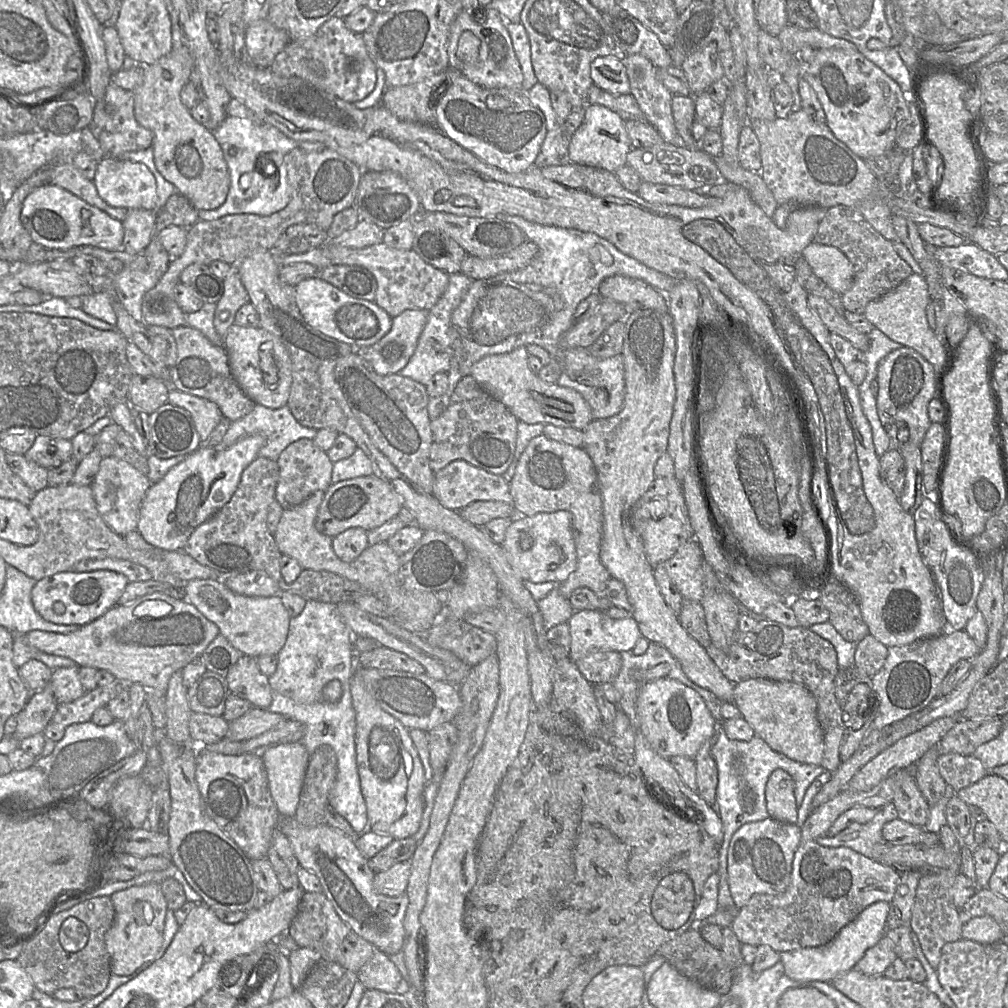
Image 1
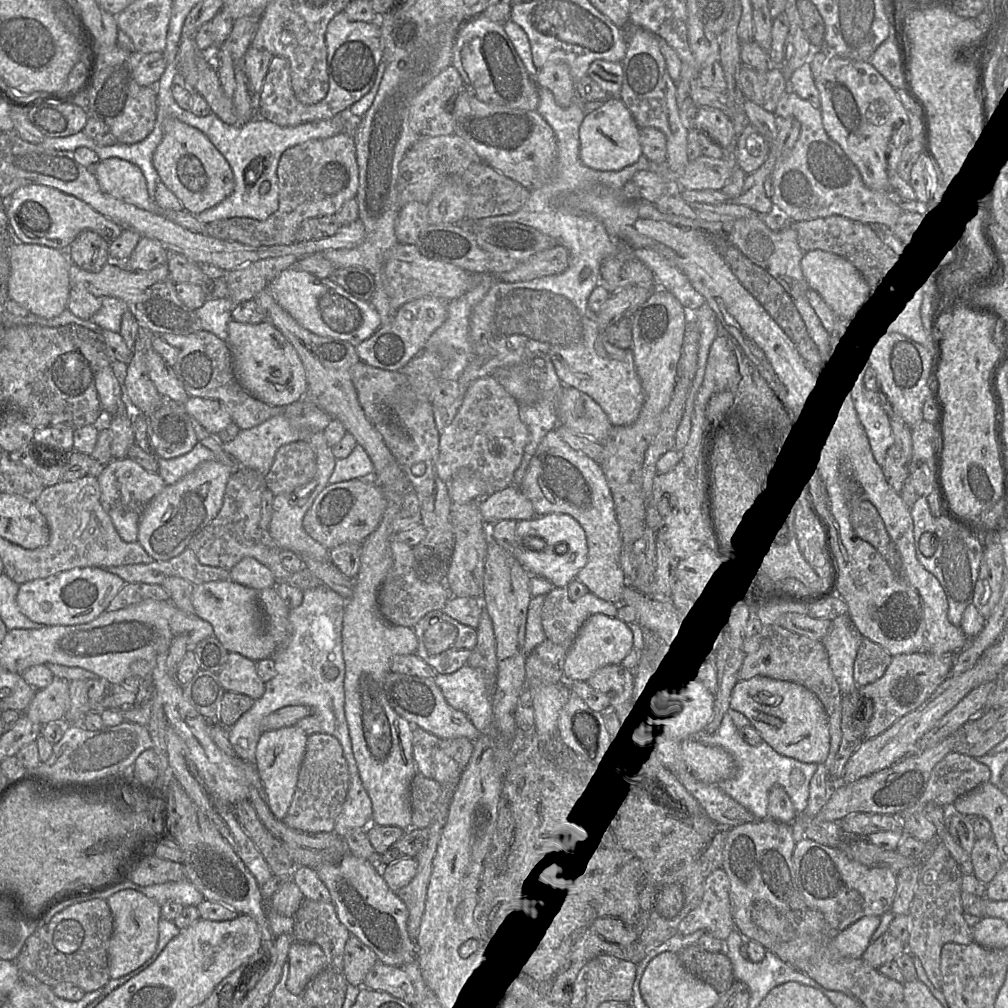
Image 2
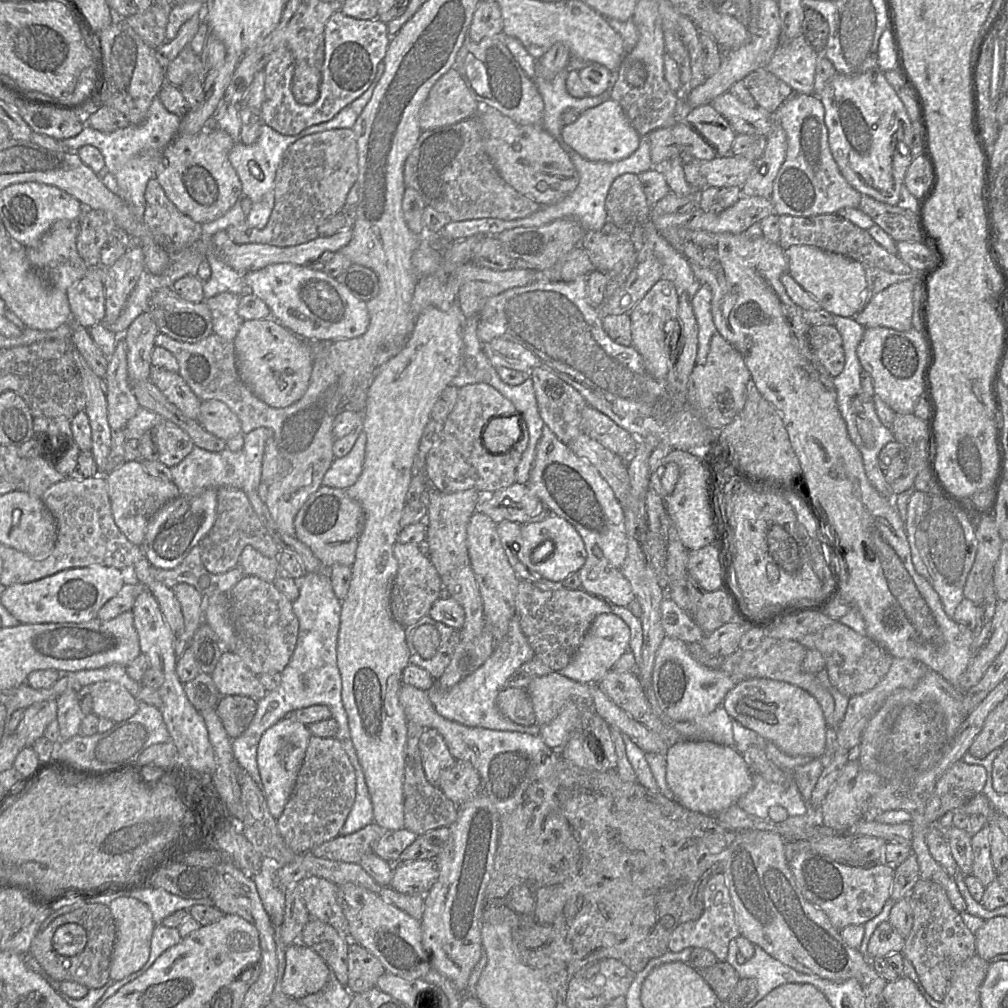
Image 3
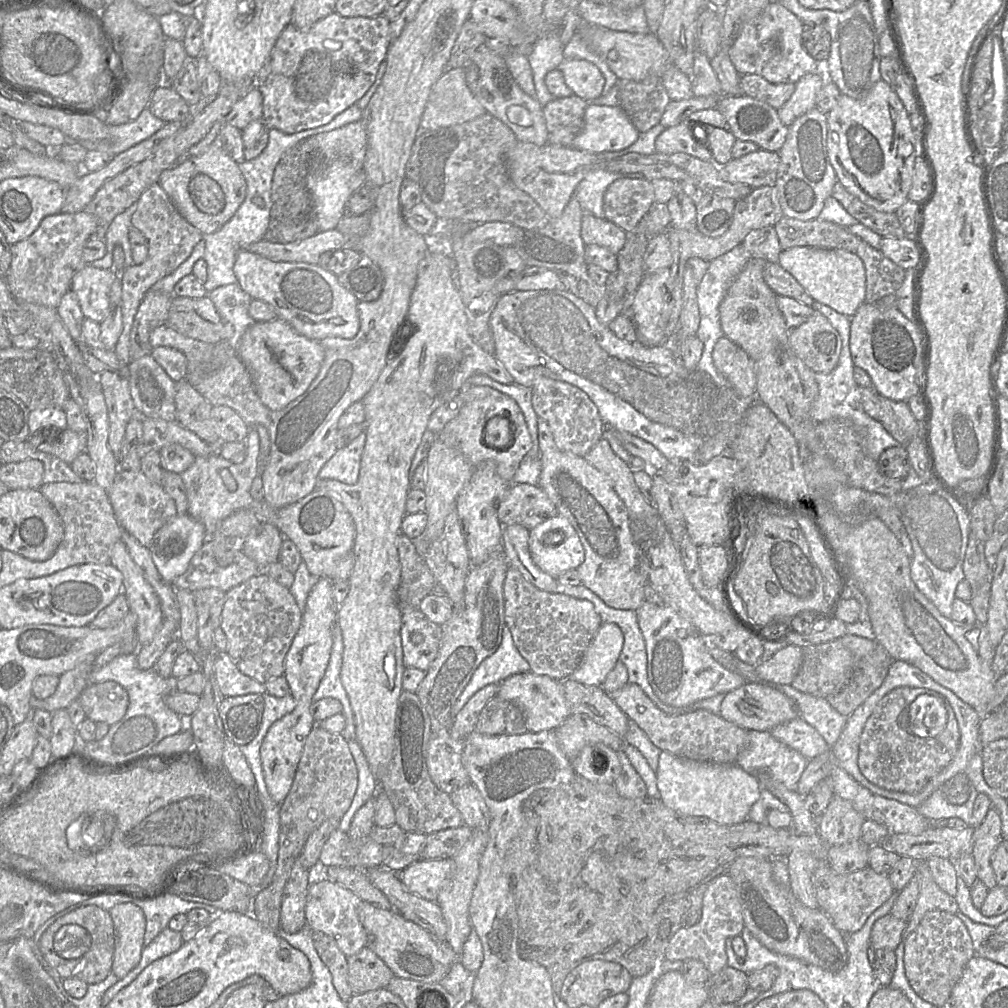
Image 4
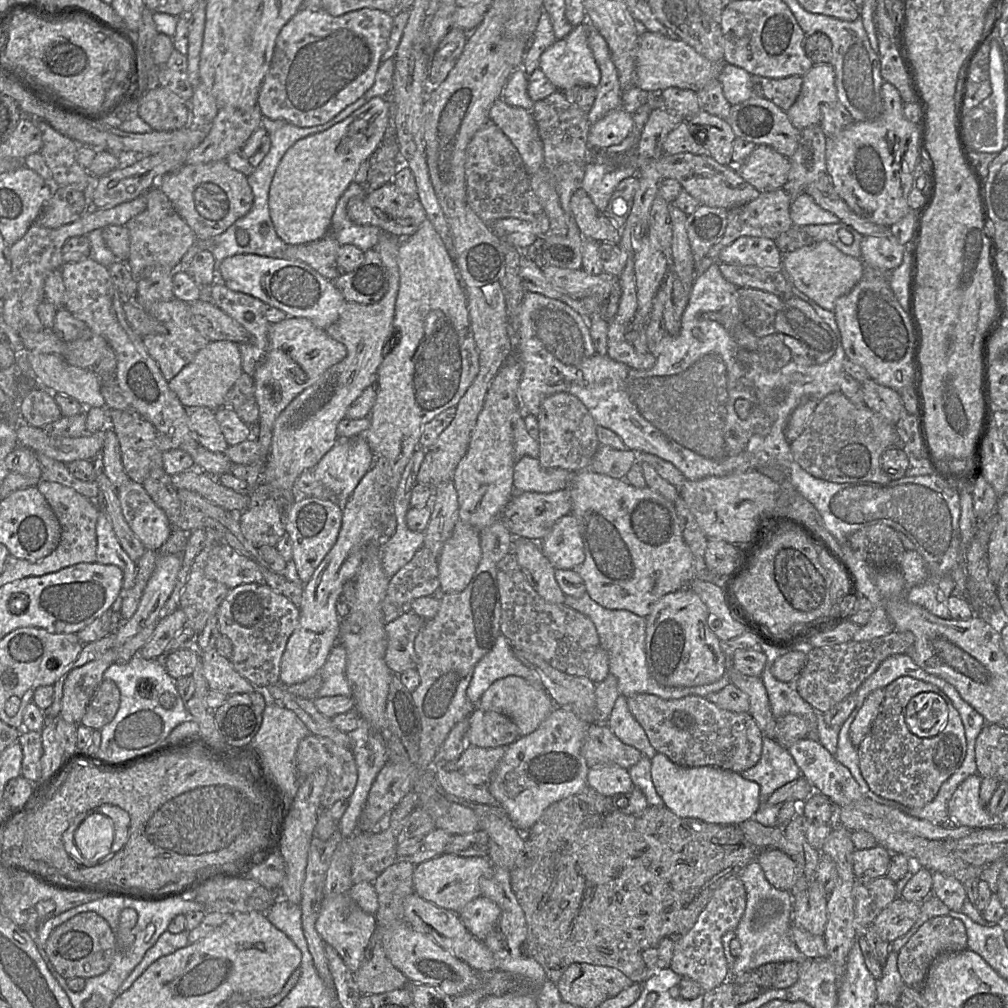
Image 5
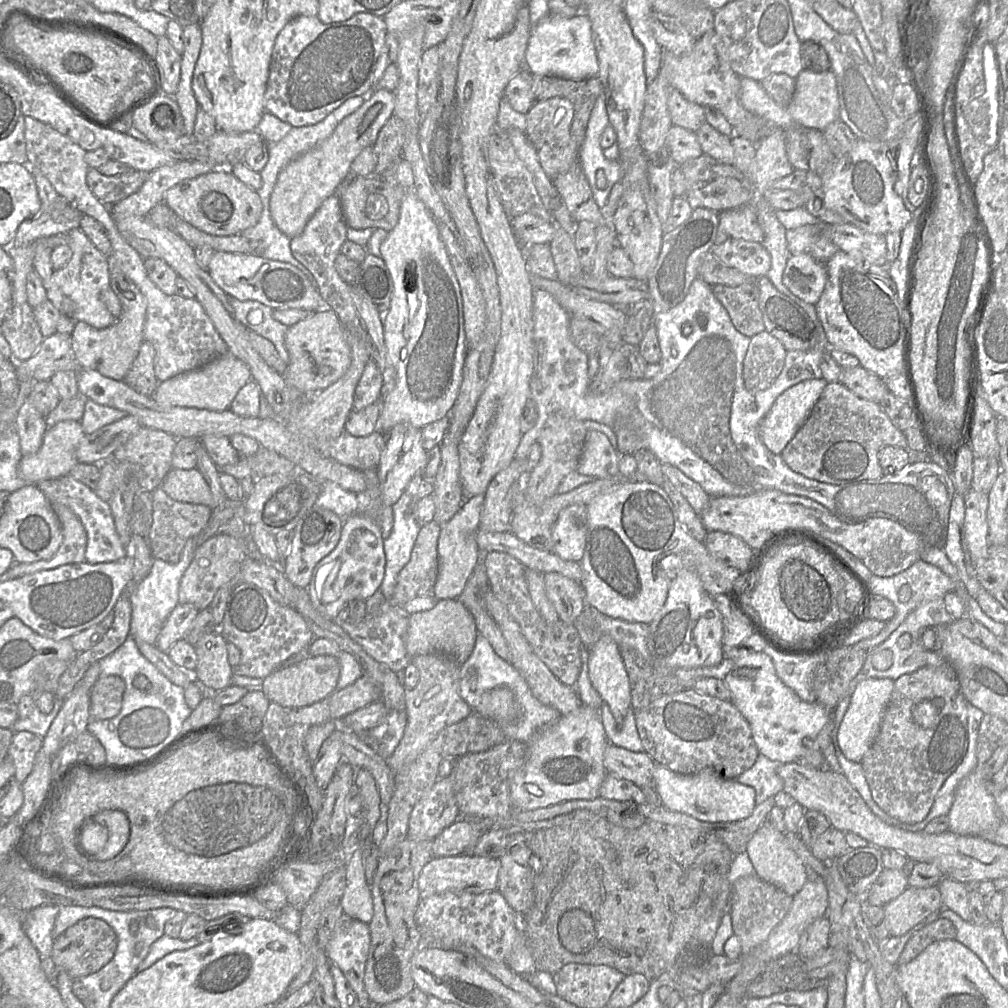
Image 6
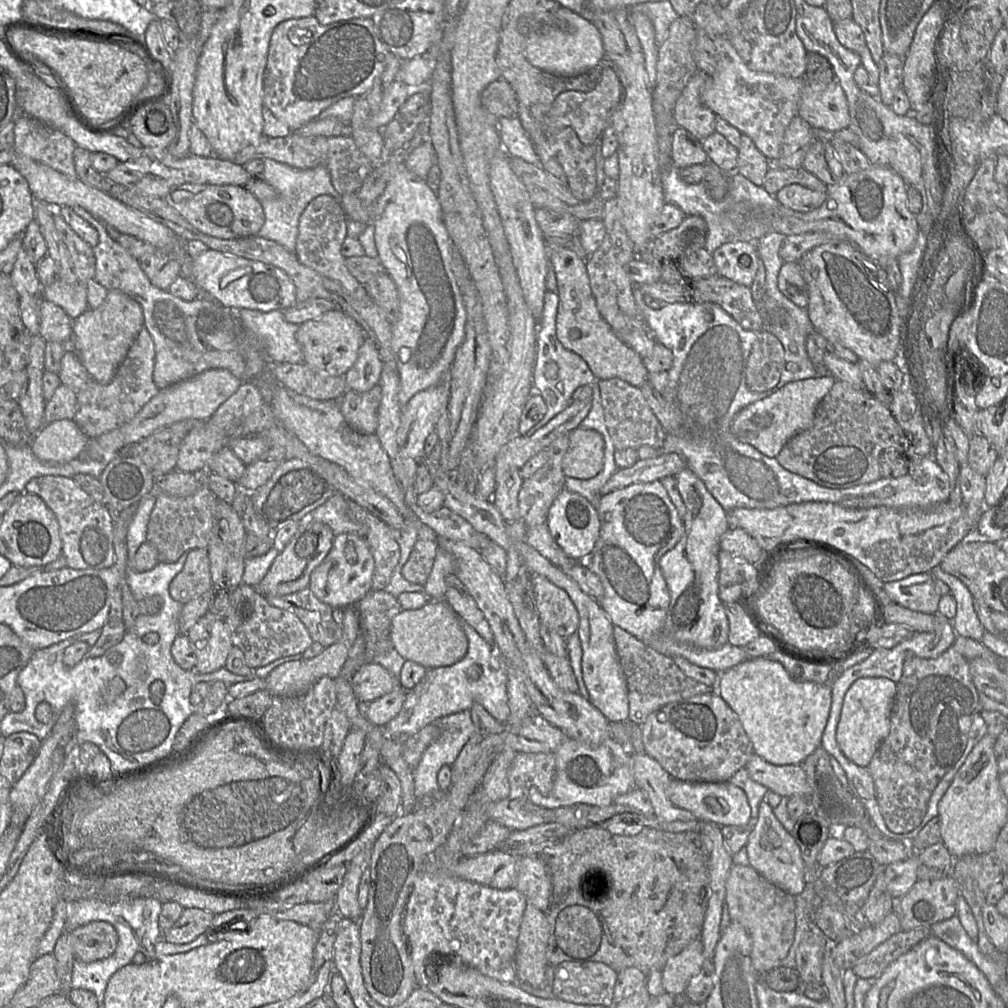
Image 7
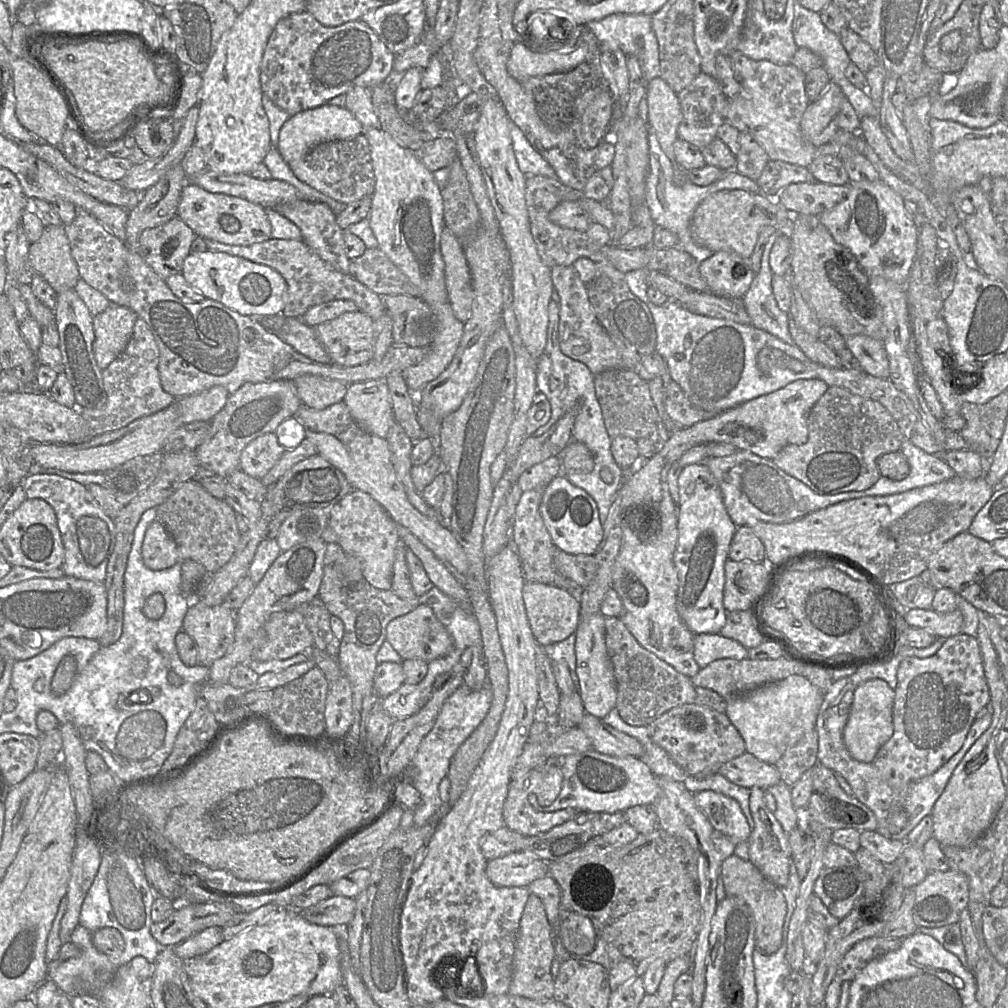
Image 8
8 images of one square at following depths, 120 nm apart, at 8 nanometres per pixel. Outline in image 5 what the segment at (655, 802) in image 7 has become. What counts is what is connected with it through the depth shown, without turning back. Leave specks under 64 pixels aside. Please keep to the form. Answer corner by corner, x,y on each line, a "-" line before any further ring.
591,724
585,738
582,755
587,765
613,764
624,769
634,766
643,754
621,742
607,724

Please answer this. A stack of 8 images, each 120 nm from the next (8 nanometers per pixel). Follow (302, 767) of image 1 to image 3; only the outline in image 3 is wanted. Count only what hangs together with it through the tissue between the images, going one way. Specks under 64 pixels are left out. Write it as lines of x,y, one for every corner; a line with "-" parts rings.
290,717
281,719
261,736
257,748
257,765
266,804
275,819
281,816
291,796
310,736
307,725

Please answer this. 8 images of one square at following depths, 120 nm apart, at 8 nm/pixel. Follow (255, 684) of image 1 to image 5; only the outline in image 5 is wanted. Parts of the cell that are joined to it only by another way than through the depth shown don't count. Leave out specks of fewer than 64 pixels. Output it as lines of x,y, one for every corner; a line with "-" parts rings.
216,649
200,652
205,678
211,691
227,696
250,693
258,688
243,678
233,667
232,662

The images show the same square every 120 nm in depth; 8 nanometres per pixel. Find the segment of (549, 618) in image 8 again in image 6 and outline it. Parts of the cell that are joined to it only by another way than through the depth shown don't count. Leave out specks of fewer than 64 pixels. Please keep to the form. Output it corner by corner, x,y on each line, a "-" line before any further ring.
557,572
544,574
545,591
553,604
558,619
567,624
575,624
583,612
586,601
581,583

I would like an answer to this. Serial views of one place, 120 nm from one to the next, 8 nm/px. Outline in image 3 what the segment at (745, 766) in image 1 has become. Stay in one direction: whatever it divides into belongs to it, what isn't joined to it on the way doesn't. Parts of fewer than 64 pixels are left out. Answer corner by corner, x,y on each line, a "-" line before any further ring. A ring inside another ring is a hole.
720,705
710,714
699,717
699,720
687,724
671,723
669,726
677,730
684,740
704,740
734,747
732,721
-
767,742
763,751
767,758
778,769
779,779
773,781
767,781
759,774
752,774
753,784
751,789
742,797
737,800
737,804
745,812
752,814
760,818
768,817
768,810
771,806
779,805
784,807
789,816
802,816
809,812
810,807
803,798
797,784
794,779
794,771
797,767
802,766
810,762
812,759
816,759
808,756
790,756
782,752
772,742

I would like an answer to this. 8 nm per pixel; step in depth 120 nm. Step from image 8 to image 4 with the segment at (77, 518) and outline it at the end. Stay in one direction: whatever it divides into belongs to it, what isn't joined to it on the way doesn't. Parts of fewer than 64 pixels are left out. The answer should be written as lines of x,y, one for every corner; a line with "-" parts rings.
121,540
110,551
109,564
123,575
122,592
127,598
130,611
136,616
137,644
147,645
153,640
163,621
159,598

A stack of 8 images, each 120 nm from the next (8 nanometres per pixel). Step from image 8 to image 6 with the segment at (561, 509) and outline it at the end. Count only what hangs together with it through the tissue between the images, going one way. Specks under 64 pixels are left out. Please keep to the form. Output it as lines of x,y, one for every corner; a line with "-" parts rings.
587,506
563,509
552,528
552,551
561,559
580,564
586,543

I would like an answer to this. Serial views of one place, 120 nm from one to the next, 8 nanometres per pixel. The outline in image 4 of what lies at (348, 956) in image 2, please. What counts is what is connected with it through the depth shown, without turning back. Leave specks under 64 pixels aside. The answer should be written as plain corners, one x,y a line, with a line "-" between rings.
368,946
347,957
348,983
353,995
386,988
395,977
392,970

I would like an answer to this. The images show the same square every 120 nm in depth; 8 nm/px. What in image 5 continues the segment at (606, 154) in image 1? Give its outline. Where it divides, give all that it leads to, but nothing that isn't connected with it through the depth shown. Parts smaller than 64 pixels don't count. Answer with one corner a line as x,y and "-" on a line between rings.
622,108
607,113
589,127
587,144
591,149
606,149
620,144
635,127
633,114

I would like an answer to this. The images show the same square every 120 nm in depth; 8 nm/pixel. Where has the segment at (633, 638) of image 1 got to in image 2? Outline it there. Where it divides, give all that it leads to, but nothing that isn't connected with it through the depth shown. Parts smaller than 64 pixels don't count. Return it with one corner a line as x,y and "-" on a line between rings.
604,613
591,615
579,630
569,649
565,663
564,676
568,680
585,680
600,667
621,663
633,647
633,633
623,620

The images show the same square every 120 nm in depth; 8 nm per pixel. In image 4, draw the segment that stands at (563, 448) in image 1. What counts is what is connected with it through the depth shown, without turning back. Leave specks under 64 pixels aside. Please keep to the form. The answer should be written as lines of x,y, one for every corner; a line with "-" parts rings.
538,419
537,428
542,464
538,486
554,503
558,515
571,523
580,538
585,551
585,561
577,569
582,585
599,596
607,606
615,609
636,611
646,601
658,601
646,576
646,557
635,541
626,507
610,479
588,464
584,458
560,451
543,420

